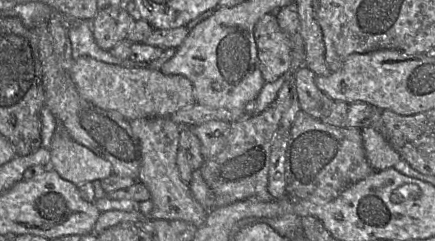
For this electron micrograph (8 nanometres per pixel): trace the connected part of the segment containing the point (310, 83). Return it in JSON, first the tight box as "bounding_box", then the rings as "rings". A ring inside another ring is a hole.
{"bounding_box":[295,66,334,119],"rings":[[[306,66],[295,73],[295,86],[300,109],[315,119],[327,116],[334,101],[316,86],[316,74]]]}

